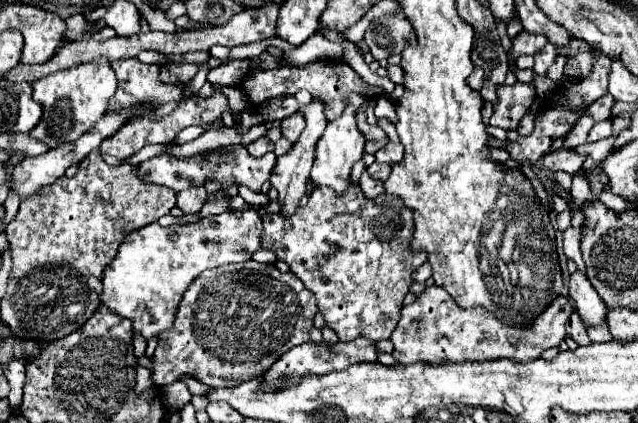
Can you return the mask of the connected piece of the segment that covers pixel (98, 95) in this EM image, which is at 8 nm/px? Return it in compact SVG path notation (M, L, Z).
M98 57L90 63L80 63L66 71L46 75L34 81L32 89L34 89L34 101L38 99L38 103L42 103L44 107L44 115L38 127L30 131L30 135L54 149L60 147L62 143L76 141L106 113L108 99L116 91L116 75L110 67L110 61L106 57Z

